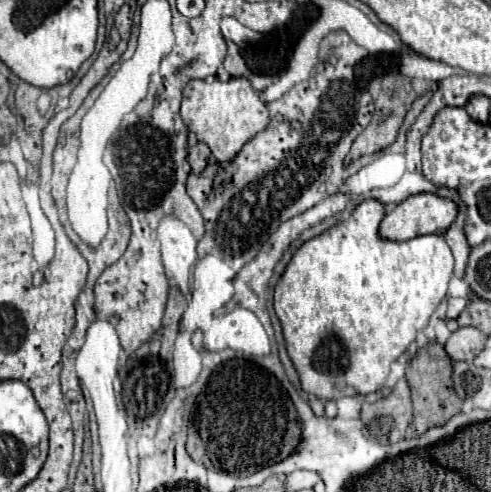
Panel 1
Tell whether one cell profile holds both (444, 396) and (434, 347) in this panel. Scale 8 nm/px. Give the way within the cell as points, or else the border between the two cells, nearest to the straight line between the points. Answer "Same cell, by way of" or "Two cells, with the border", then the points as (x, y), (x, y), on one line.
Same cell, by way of (432, 372)

